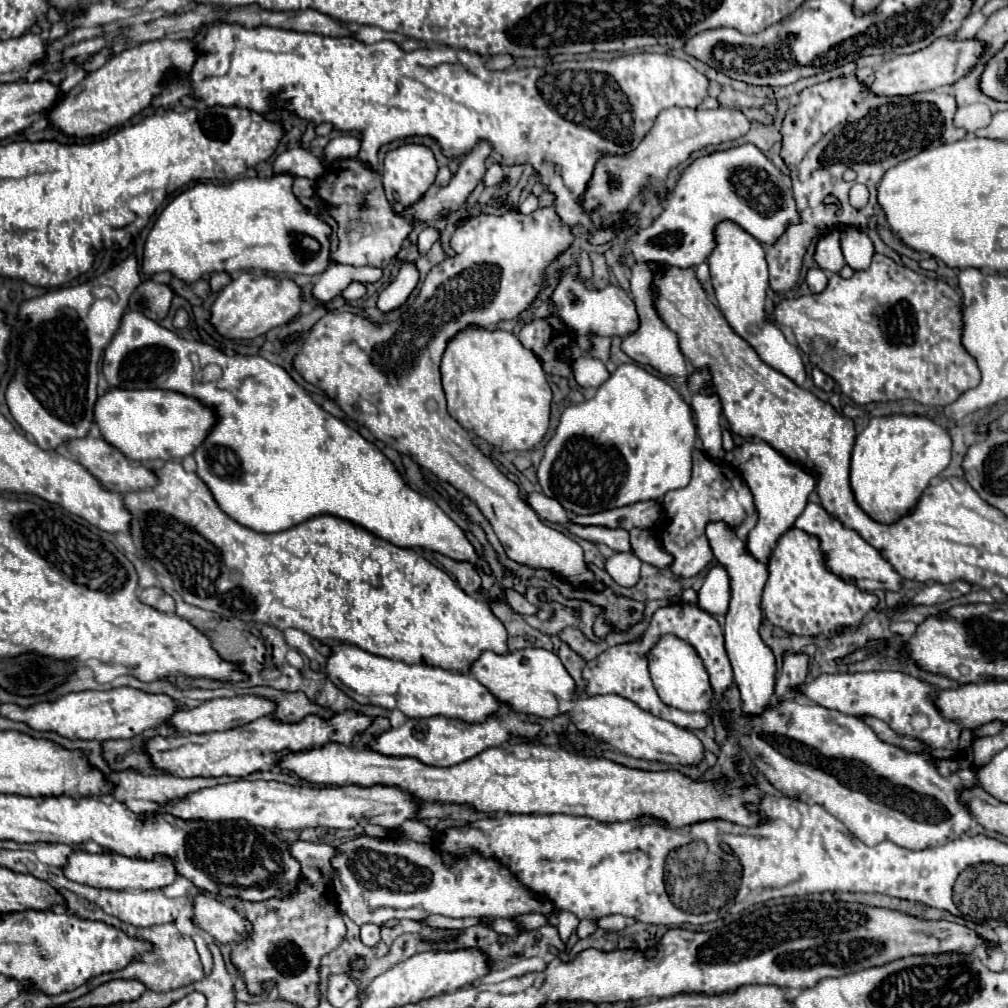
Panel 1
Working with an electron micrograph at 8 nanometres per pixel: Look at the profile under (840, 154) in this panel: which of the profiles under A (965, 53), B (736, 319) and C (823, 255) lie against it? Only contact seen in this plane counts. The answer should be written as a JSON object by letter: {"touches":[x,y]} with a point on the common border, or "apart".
{"A":{"touches":[904,95]},"B":{"touches":[767,267]},"C":{"touches":[827,232]}}

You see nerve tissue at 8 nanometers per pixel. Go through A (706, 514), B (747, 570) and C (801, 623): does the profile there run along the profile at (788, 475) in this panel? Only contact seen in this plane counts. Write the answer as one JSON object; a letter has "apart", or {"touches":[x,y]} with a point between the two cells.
{"A":{"touches":[743,481]},"B":{"touches":[752,555]},"C":{"touches":[776,543]}}

